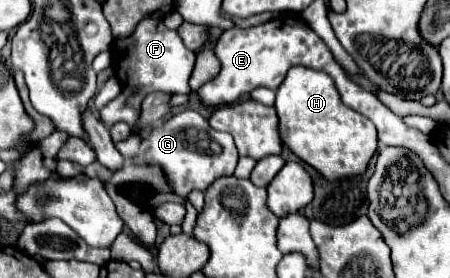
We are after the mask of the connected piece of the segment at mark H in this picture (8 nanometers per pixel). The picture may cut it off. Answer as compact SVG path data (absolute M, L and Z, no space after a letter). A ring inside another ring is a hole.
M293 67L277 89L275 109L279 117L281 141L307 165L317 169L327 181L341 181L365 173L377 149L377 131L373 123L347 107L331 77L323 71Z

